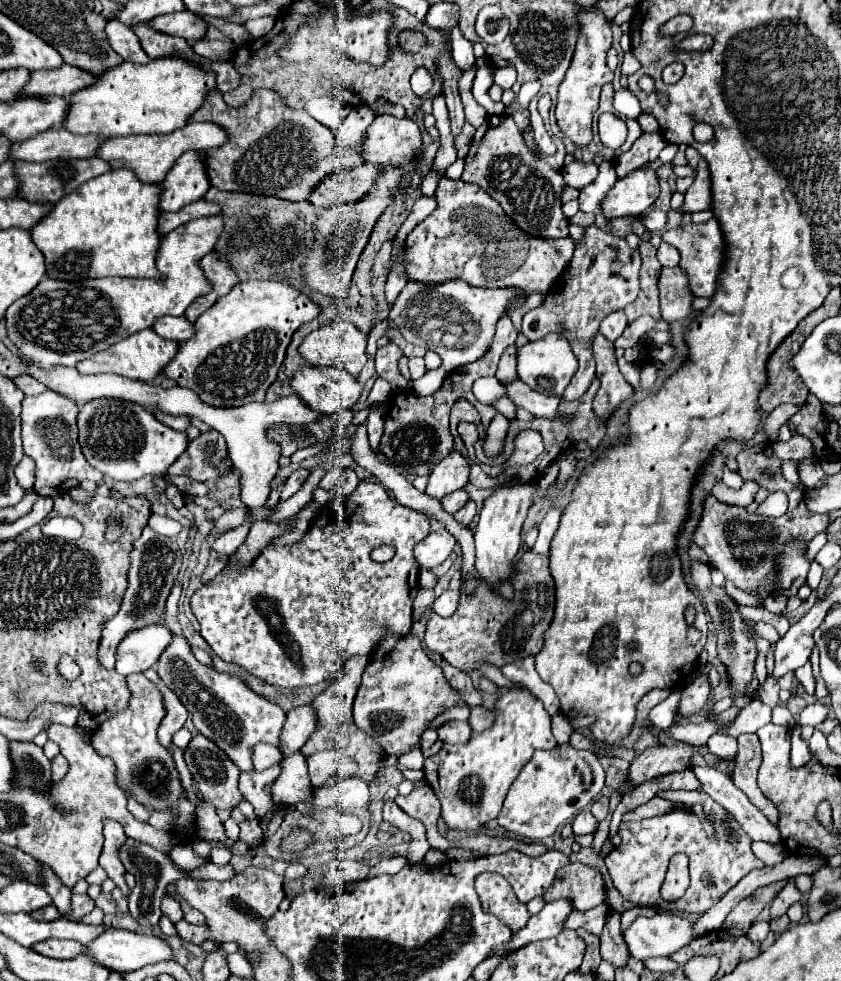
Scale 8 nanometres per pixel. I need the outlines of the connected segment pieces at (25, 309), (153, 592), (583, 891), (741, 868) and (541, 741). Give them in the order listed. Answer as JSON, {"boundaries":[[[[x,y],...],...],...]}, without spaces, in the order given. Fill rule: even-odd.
{"boundaries":[[[[221,215],[215,217],[199,217],[193,219],[181,229],[173,229],[173,233],[167,233],[161,241],[161,251],[157,255],[157,269],[163,279],[133,279],[133,277],[105,277],[105,279],[85,279],[85,281],[61,281],[45,277],[29,295],[17,299],[5,315],[7,323],[7,335],[9,339],[21,349],[21,353],[33,361],[35,365],[43,369],[51,369],[55,365],[75,367],[81,359],[91,357],[93,353],[105,351],[117,341],[123,341],[125,337],[143,331],[147,327],[153,327],[153,321],[163,315],[183,315],[185,309],[203,293],[211,291],[211,281],[205,277],[203,269],[199,267],[201,257],[211,253],[217,245],[217,239],[221,235],[221,229],[225,229],[225,221],[221,221]]],[[[145,527],[141,537],[133,543],[131,567],[129,567],[129,587],[123,595],[119,613],[105,625],[103,637],[99,643],[99,663],[105,669],[115,667],[115,651],[117,645],[131,633],[133,629],[141,629],[145,625],[155,625],[161,621],[165,613],[165,601],[171,593],[171,587],[181,569],[181,549],[177,543],[171,543],[169,537],[155,533],[151,527]]],[[[569,863],[557,873],[555,883],[545,891],[545,901],[571,897],[573,907],[587,911],[607,899],[607,885],[597,867],[585,863]]],[[[671,811],[661,817],[641,819],[641,821],[621,821],[619,835],[621,845],[615,847],[607,857],[607,869],[613,879],[613,885],[623,895],[623,899],[631,901],[633,905],[653,905],[653,907],[667,907],[679,909],[689,913],[705,913],[713,903],[719,901],[741,877],[745,877],[751,869],[763,867],[763,863],[751,851],[751,839],[743,833],[743,829],[729,817],[735,835],[725,835],[723,827],[715,825],[717,839],[707,839],[701,827],[701,821],[691,811]],[[675,853],[685,853],[691,861],[691,885],[685,895],[673,903],[661,899],[659,889],[665,877],[665,869],[669,859]]],[[[517,685],[517,689],[505,689],[499,695],[499,699],[495,701],[495,721],[489,729],[485,729],[485,733],[475,733],[465,745],[443,745],[439,753],[425,759],[421,771],[425,775],[427,785],[435,791],[437,799],[441,801],[441,817],[445,819],[445,823],[451,829],[475,831],[479,825],[485,825],[499,815],[507,789],[517,779],[523,765],[531,759],[533,751],[553,749],[555,745],[557,741],[551,733],[551,717],[543,709],[543,703],[527,687]]]]}

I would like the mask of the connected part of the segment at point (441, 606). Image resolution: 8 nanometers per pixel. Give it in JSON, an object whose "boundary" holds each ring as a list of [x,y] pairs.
{"boundary":[[[443,593],[439,599],[435,599],[433,603],[433,609],[439,613],[439,615],[451,615],[457,607],[457,593]]]}

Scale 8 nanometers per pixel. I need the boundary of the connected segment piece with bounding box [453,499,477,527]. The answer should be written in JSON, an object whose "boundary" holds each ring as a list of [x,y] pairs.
{"boundary":[[[469,499],[469,501],[465,503],[465,507],[463,507],[463,509],[459,509],[453,517],[455,517],[455,521],[457,521],[457,523],[461,523],[461,525],[465,525],[465,527],[467,527],[467,525],[473,521],[475,513],[477,513],[477,505],[475,505],[475,501],[473,501],[473,499]]]}

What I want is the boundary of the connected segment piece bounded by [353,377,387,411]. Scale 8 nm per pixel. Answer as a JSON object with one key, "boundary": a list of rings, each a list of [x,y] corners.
{"boundary":[[[377,379],[375,381],[375,385],[373,385],[373,389],[371,389],[371,395],[369,395],[369,399],[363,403],[363,405],[355,405],[353,407],[353,411],[359,411],[359,409],[367,409],[371,403],[375,403],[375,401],[385,401],[387,399],[387,381],[385,379]]]}

